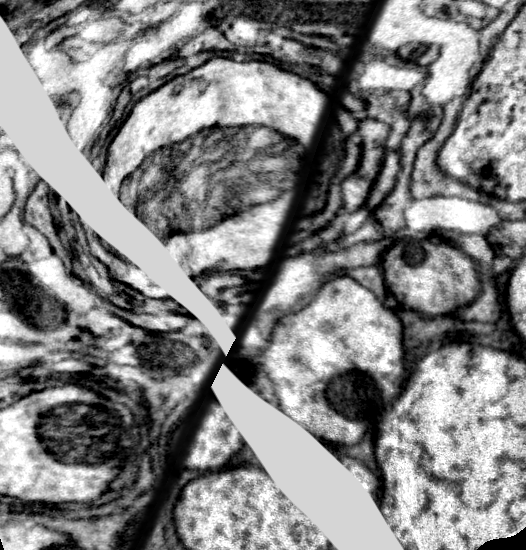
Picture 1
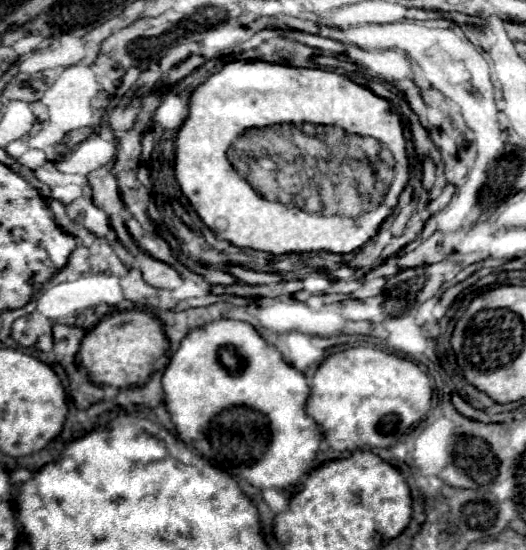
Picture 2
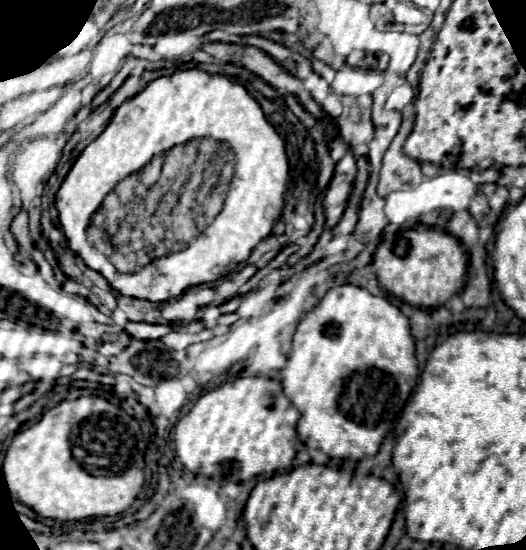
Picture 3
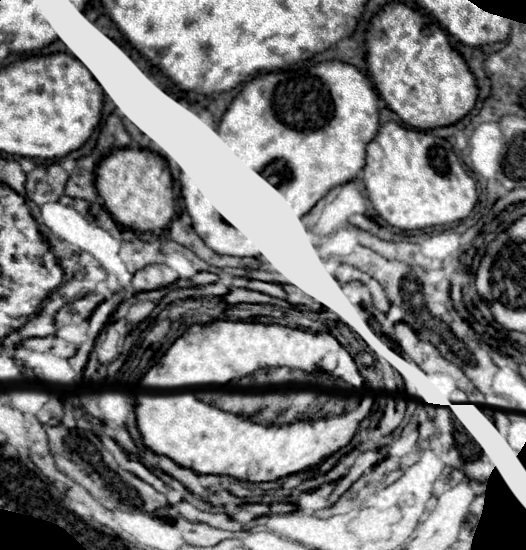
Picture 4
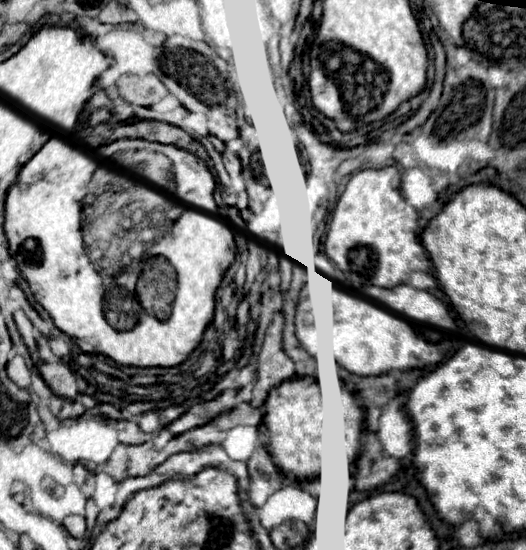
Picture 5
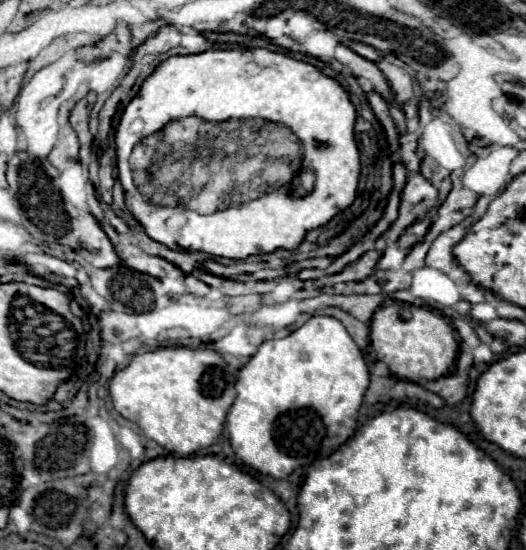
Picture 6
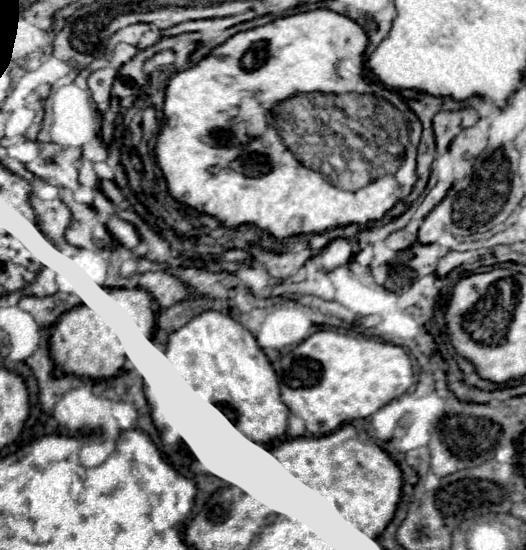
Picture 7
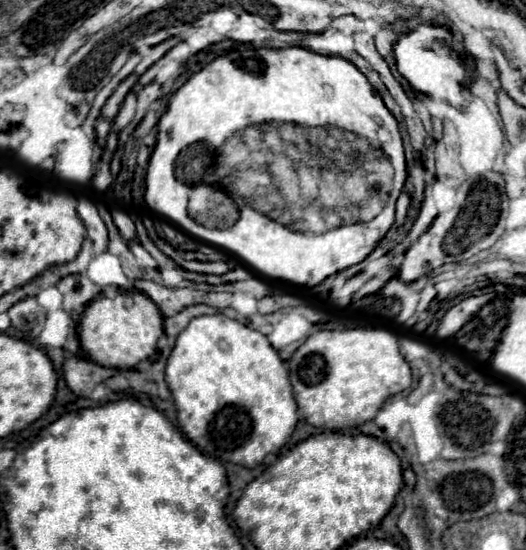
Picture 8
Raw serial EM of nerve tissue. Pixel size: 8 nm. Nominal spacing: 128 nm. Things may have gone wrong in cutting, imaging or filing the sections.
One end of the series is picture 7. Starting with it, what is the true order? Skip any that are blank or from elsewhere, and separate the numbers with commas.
7, 5, 8, 6, 1, 3, 2, 4

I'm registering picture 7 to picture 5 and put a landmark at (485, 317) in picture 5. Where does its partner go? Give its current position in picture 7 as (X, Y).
(247, 506)

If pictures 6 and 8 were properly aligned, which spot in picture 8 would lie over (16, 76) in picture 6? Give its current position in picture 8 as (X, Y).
(501, 93)

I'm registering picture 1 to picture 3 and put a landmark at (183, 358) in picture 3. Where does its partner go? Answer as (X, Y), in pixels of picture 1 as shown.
(199, 353)

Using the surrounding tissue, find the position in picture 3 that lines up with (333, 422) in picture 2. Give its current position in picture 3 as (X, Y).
(275, 436)

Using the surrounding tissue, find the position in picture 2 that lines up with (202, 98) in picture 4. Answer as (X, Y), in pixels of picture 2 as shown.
(145, 417)

